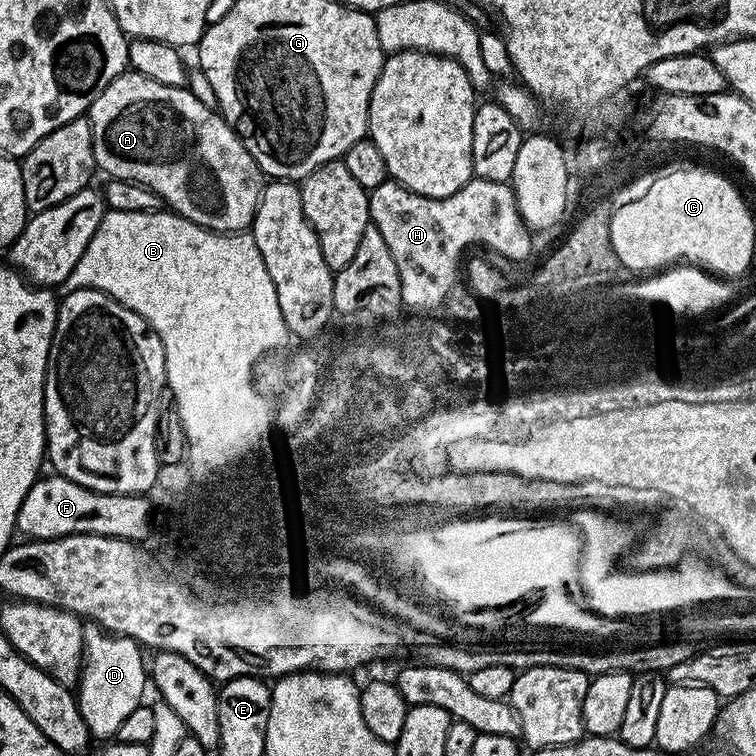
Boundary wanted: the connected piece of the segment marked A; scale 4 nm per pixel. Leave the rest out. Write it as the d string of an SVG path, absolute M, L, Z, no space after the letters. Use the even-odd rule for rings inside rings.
M125 70L118 78L114 78L114 82L110 82L106 86L106 90L102 90L102 94L98 94L98 98L94 98L94 102L88 107L86 119L92 123L92 141L94 142L96 167L101 173L105 172L105 177L113 180L131 180L134 184L149 188L151 192L160 196L161 201L171 211L184 216L198 226L207 228L209 232L230 233L251 229L252 220L256 216L256 211L260 205L260 196L264 193L266 177L254 162L254 158L246 150L246 146L237 138L235 130L227 124L219 111L215 108L202 106L202 102L198 102L198 98L194 98L194 94L188 91L187 87L166 86L162 82L154 82L154 78L146 78L137 72Z

